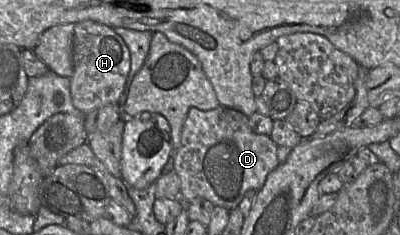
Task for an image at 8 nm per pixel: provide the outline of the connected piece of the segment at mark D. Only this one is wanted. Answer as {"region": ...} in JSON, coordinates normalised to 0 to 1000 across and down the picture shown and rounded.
{"region":[[[553,447],[520,472],[478,460],[458,523],[450,626],[433,672],[435,728],[450,766],[448,847],[468,868],[488,843],[510,843],[570,898],[595,885],[615,817],[645,813],[670,740],[700,698],[693,630],[673,574],[635,566],[620,498],[593,468]]]}

